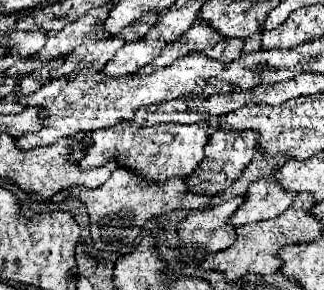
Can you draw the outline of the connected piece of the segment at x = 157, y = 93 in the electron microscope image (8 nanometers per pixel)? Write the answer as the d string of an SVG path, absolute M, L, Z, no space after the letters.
M189 52L175 60L175 64L155 70L153 74L133 72L131 76L103 76L103 70L81 68L79 72L47 80L35 94L19 98L25 106L43 106L45 108L45 128L35 134L23 134L17 138L17 148L31 150L35 146L55 144L59 138L73 136L77 132L93 132L99 128L115 126L123 120L129 120L137 108L159 104L177 96L199 94L203 88L211 88L213 94L229 92L227 84L219 84L215 76L223 72L227 64L219 60L211 60L205 52Z

